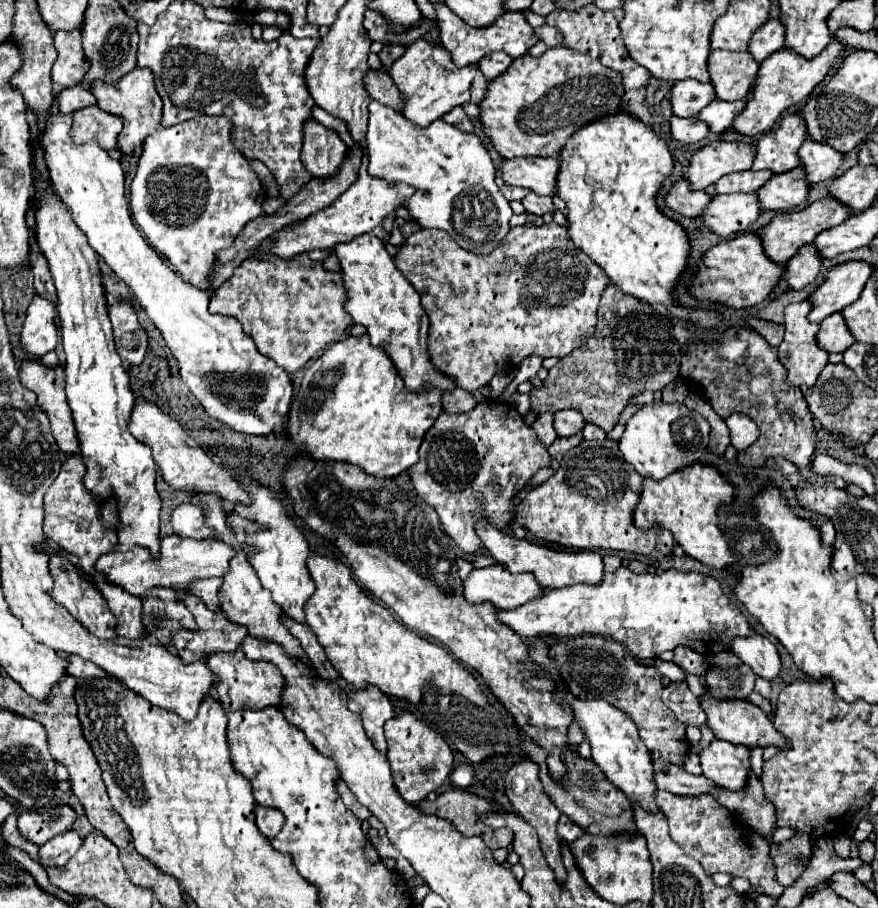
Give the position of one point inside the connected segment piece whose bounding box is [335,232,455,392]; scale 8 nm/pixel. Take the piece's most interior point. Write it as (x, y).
(380, 297)

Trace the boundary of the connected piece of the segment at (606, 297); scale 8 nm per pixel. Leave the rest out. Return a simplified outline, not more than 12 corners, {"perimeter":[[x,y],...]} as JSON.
{"perimeter":[[617,286],[593,338],[529,392],[611,432],[679,374],[671,314]]}

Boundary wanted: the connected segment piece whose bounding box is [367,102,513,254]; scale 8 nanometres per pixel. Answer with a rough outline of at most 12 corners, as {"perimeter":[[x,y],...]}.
{"perimeter":[[369,104],[369,176],[421,228],[493,252],[509,202],[475,134]]}

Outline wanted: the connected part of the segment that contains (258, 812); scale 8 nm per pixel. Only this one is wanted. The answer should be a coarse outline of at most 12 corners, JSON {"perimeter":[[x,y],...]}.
{"perimeter":[[255,808],[257,828],[273,840],[285,822],[273,808]]}

